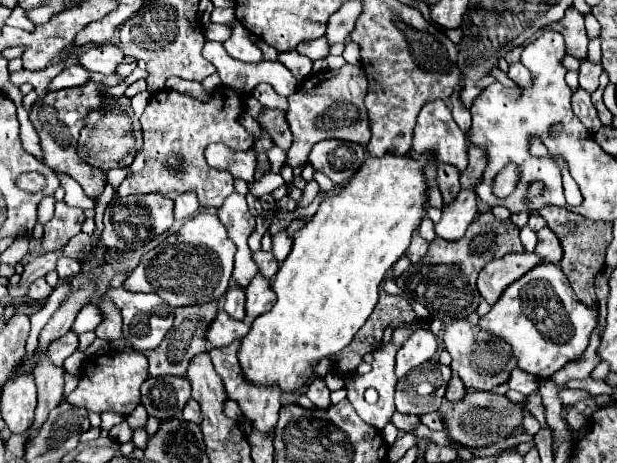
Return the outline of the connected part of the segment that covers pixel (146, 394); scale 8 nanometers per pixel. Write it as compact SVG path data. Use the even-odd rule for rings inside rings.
M149 377L141 385L141 403L147 413L159 421L173 417L191 397L191 385L185 377Z

